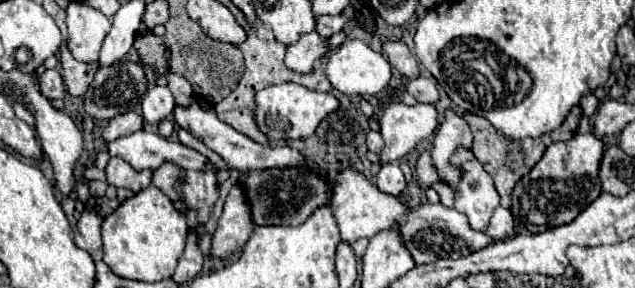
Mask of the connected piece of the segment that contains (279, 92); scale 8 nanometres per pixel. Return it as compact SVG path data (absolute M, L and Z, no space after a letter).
M286 82L286 84L276 84L276 86L268 86L264 90L260 90L256 94L256 122L260 126L260 130L268 136L270 142L276 140L286 140L286 138L308 138L314 134L314 130L318 128L318 124L336 108L340 106L340 102L336 100L334 94L320 94L316 90L308 90L300 84L294 82Z

